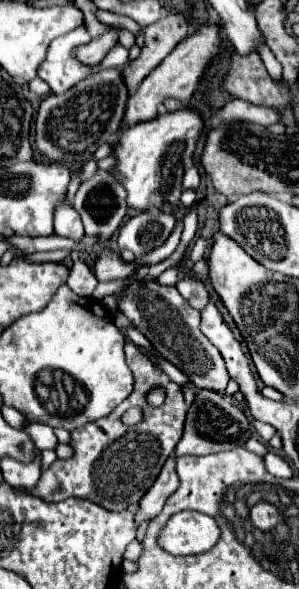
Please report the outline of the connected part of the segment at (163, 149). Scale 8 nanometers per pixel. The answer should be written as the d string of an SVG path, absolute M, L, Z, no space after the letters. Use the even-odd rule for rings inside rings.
M181 108L179 112L163 112L159 118L131 128L119 130L117 140L111 142L111 156L117 160L113 172L121 176L127 190L127 208L133 212L149 212L151 208L163 208L163 204L177 206L183 192L183 162L193 156L195 142L201 134L203 122L197 110Z

